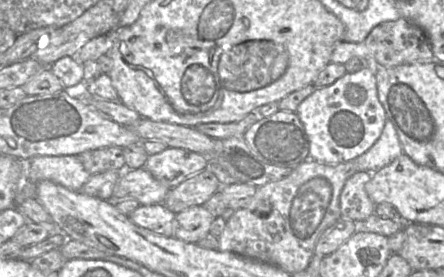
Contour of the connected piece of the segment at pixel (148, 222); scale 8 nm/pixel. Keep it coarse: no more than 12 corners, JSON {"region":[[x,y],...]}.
{"region":[[162,203],[138,206],[128,217],[172,236],[175,213]]}

